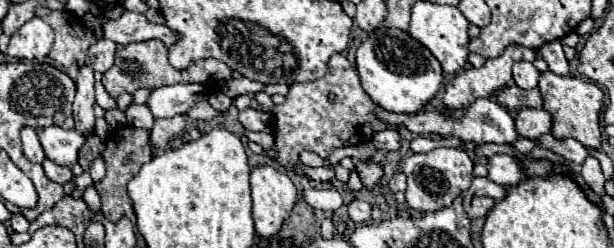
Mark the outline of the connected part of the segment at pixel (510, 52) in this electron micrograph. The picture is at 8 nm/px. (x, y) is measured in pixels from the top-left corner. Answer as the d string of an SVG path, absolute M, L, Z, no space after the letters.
M512 45L500 57L488 59L480 69L472 67L472 69L462 69L460 73L456 73L456 77L446 85L446 93L444 93L446 109L450 109L450 111L466 109L468 105L472 105L472 101L476 101L480 97L492 97L496 91L508 87L512 83L512 65L520 59L534 61L536 59L534 49L528 49L528 47L522 47L522 45Z

